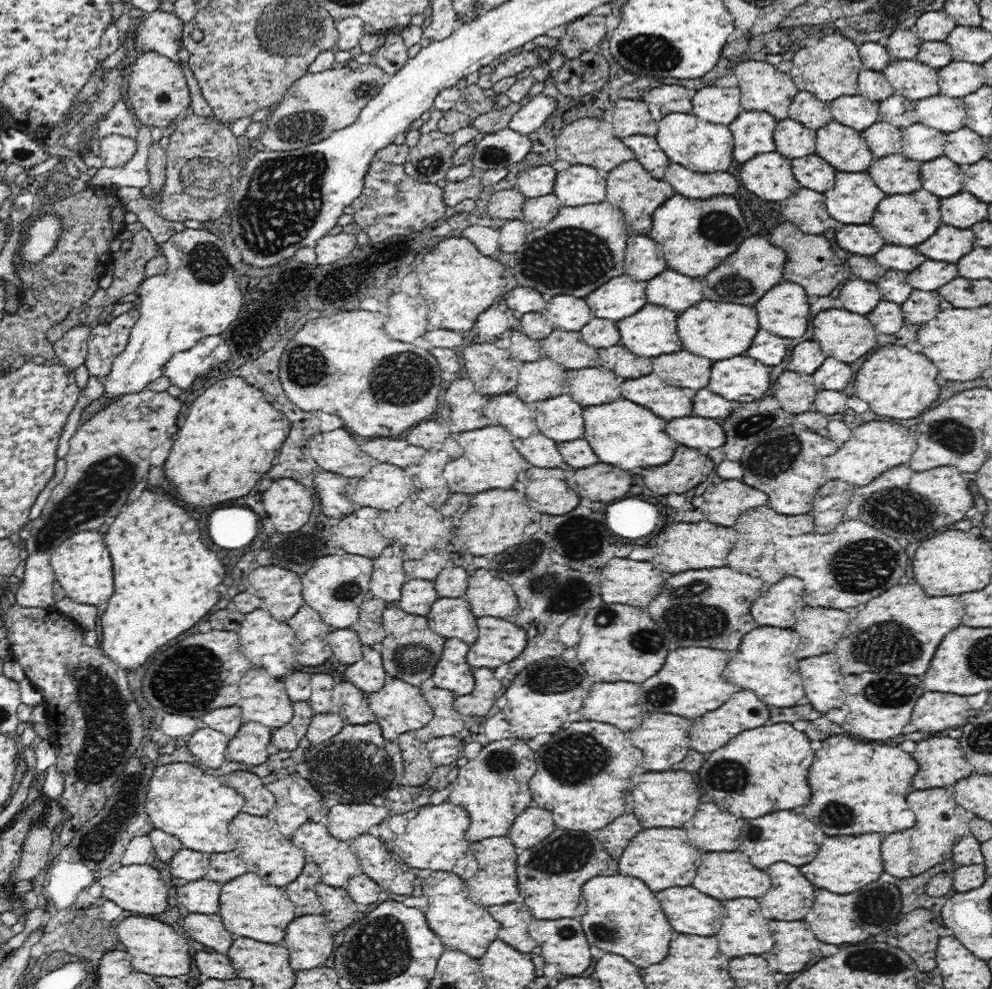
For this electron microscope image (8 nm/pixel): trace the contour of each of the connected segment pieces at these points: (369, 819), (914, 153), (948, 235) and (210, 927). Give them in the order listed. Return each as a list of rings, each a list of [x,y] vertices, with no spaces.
[[[342,802],[329,809],[325,823],[330,834],[337,839],[350,841],[368,833],[370,826],[381,826],[388,810],[371,802]]]
[[[912,124],[901,129],[900,152],[910,160],[930,162],[945,155],[946,133],[925,124]]]
[[[942,226],[924,244],[916,246],[923,256],[930,260],[958,262],[976,246],[972,229]]]
[[[187,913],[184,916],[184,931],[186,937],[203,944],[204,947],[214,948],[220,954],[226,954],[226,950],[232,944],[232,934],[226,932],[222,926],[222,920],[218,914]]]

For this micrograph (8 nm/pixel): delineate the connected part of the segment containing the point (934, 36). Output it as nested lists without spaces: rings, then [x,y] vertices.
[[[941,10],[922,14],[912,29],[923,42],[944,42],[956,25],[955,20]]]

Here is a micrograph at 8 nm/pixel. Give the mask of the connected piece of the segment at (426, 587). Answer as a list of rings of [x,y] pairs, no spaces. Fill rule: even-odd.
[[[408,579],[402,587],[399,607],[416,616],[428,616],[438,598],[433,581]]]

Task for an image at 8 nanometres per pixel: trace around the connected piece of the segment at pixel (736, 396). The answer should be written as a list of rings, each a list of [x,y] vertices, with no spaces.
[[[733,356],[730,360],[720,360],[712,366],[708,390],[729,401],[752,402],[770,394],[770,382],[770,368],[764,363],[759,360],[752,362],[748,356]]]

